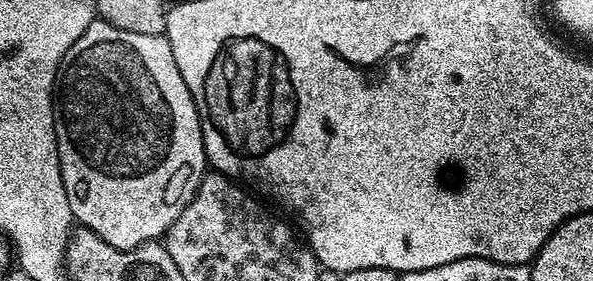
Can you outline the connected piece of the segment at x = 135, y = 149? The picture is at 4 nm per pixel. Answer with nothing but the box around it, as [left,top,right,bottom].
[53,21,207,249]

